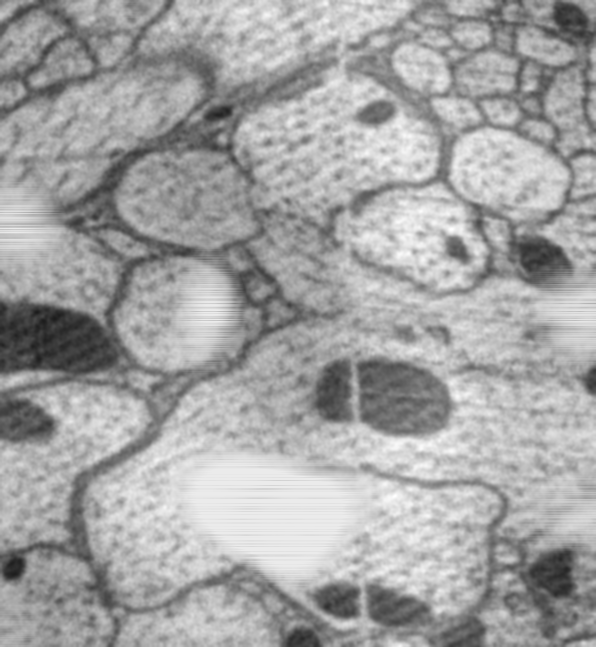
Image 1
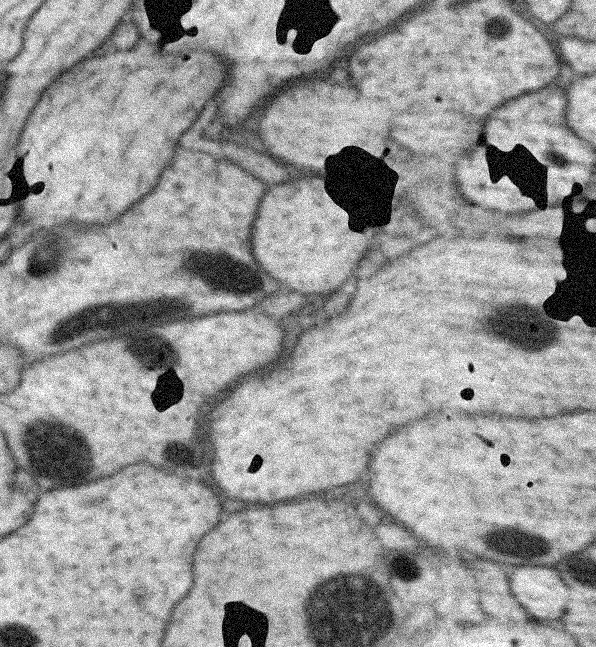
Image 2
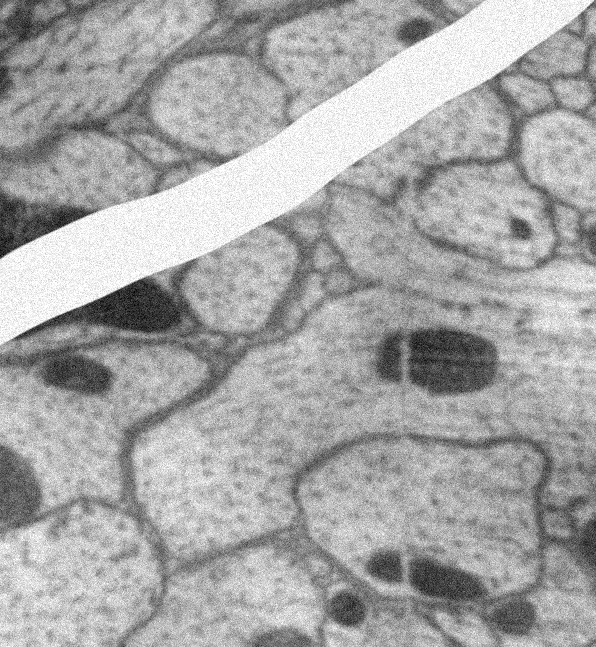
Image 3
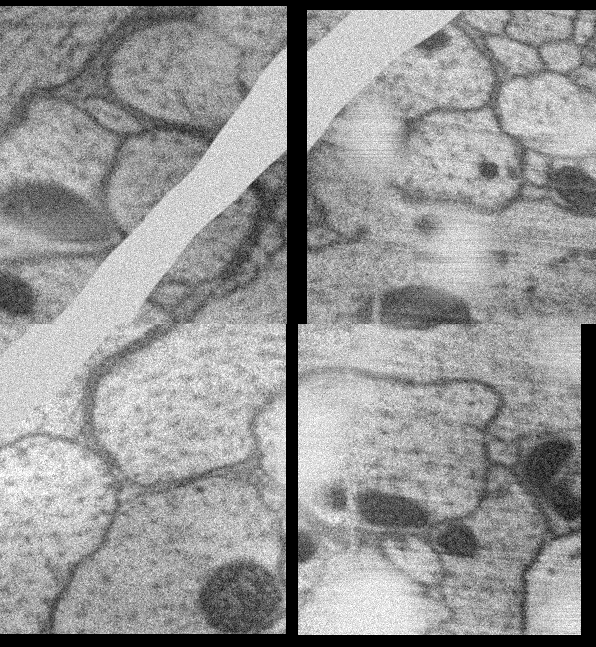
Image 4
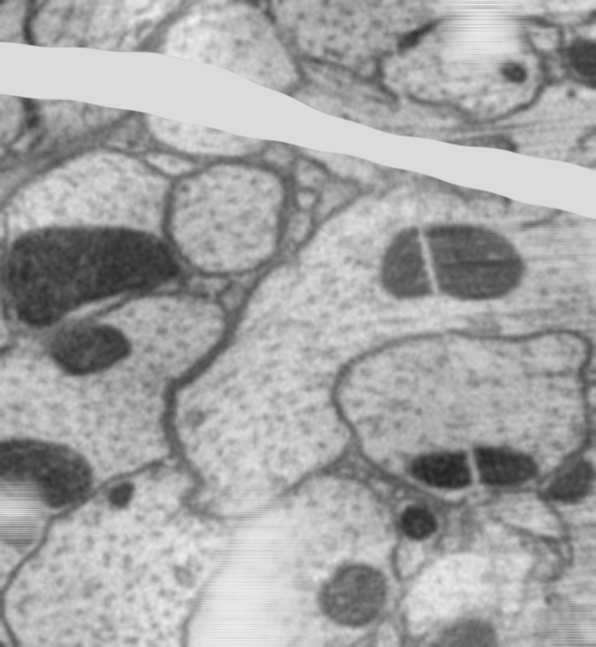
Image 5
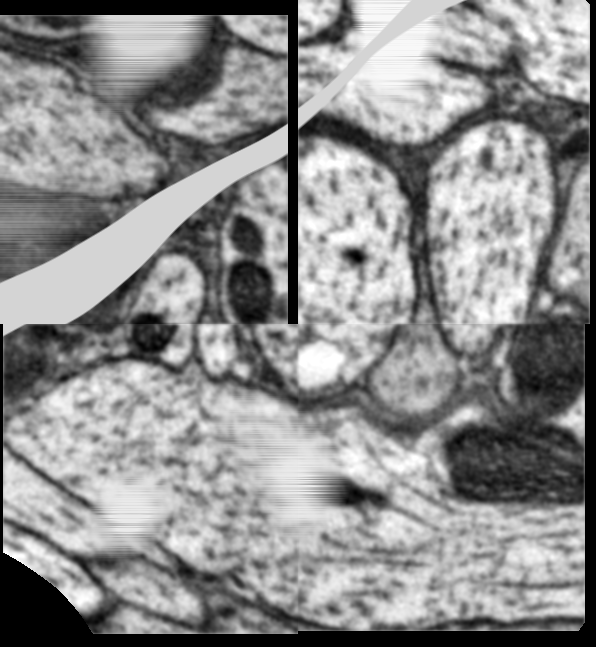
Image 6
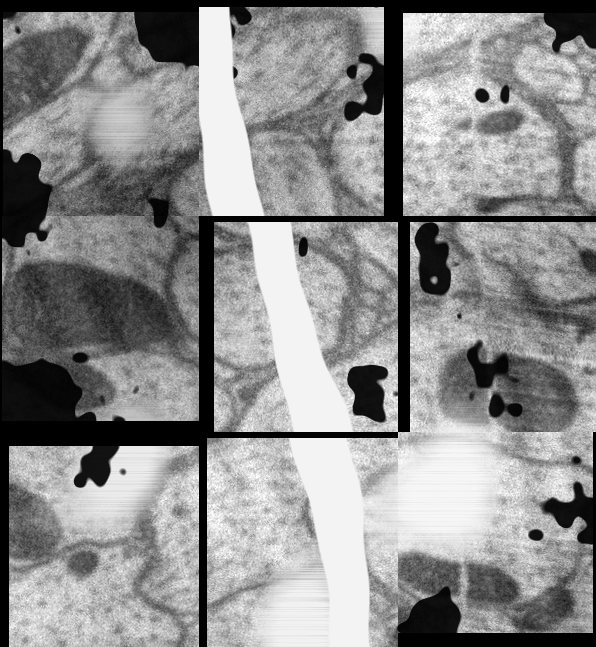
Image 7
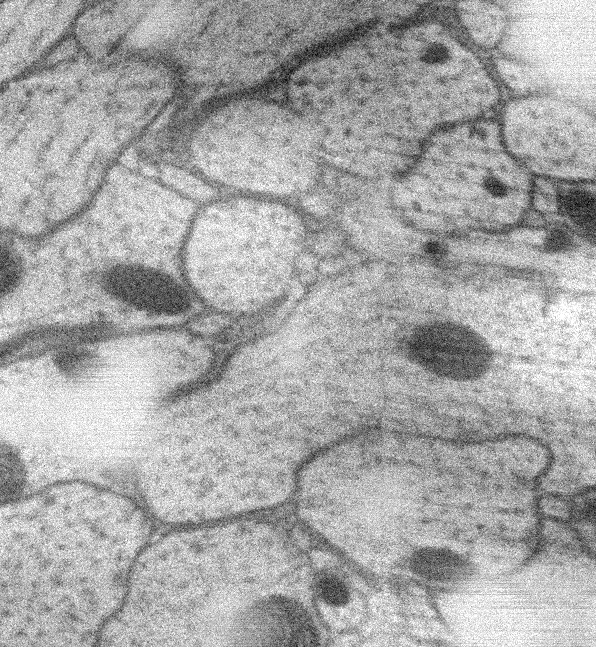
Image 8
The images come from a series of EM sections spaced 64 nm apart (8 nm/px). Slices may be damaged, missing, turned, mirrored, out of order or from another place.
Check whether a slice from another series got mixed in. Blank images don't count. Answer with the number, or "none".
6

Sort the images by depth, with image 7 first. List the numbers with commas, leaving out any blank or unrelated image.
7, 5, 1, 3, 4, 8, 2

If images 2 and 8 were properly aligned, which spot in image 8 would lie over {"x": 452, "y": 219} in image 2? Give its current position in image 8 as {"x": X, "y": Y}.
{"x": 390, "y": 243}

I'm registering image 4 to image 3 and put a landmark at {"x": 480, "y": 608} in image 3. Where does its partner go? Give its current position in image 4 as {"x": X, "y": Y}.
{"x": 418, "y": 532}

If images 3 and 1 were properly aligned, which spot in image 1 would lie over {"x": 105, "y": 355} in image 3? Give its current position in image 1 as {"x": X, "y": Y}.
{"x": 55, "y": 402}

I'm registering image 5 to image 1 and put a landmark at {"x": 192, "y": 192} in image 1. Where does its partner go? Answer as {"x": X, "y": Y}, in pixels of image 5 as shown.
{"x": 243, "y": 47}

